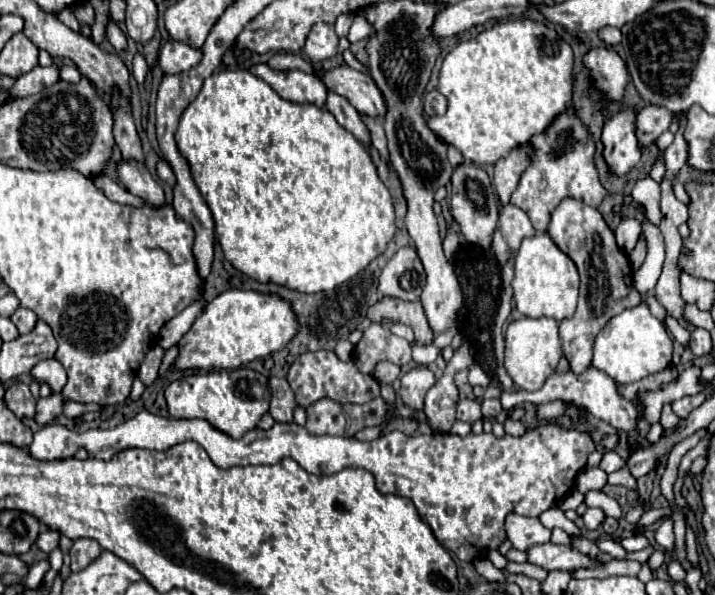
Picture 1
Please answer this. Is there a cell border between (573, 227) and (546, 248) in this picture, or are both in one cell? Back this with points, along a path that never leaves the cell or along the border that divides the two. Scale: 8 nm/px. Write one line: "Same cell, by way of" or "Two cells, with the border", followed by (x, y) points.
Two cells, with the border (547, 232), (554, 240), (554, 243), (574, 261), (580, 278), (576, 312), (574, 316), (571, 316), (571, 319), (564, 319), (559, 322)

